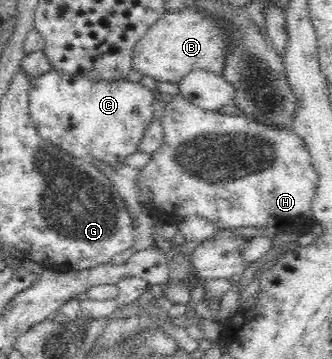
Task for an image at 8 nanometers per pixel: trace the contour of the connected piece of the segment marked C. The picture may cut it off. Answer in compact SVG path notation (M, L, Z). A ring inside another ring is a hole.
M53 68L50 72L42 73L31 80L29 113L38 136L46 142L57 146L68 156L89 162L98 160L98 162L104 162L106 166L112 166L113 170L117 170L118 166L126 165L128 156L139 151L140 140L144 138L154 116L152 106L154 99L151 90L128 79L93 81L85 76L71 75Z

